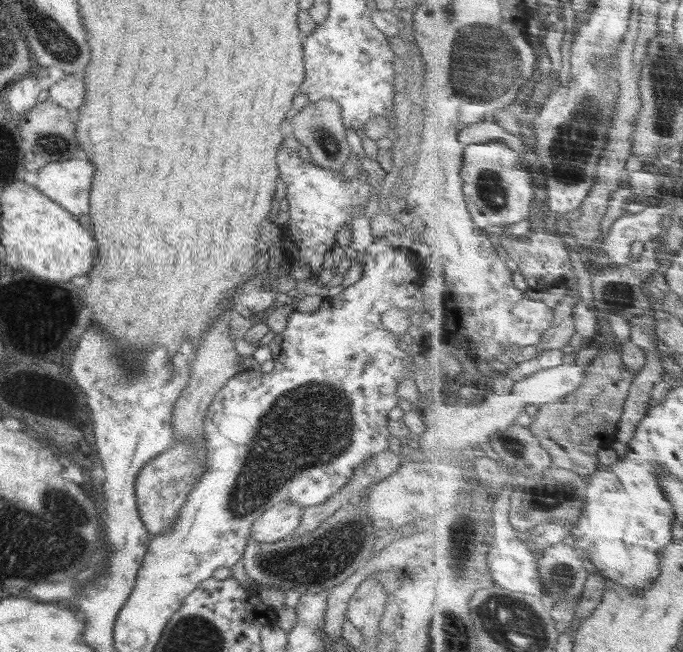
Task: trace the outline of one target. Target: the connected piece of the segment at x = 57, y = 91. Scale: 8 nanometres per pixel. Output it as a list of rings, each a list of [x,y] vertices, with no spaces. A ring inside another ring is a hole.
[[[65,74],[62,79],[48,88],[50,100],[75,114],[86,104],[86,85],[82,74]]]

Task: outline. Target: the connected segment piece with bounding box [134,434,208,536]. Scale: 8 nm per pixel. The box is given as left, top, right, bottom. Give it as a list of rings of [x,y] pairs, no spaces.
[[[202,437],[204,443],[189,444],[187,440],[177,442],[173,448],[166,450],[162,455],[148,460],[138,476],[136,476],[136,504],[140,511],[140,519],[144,527],[148,529],[149,534],[158,536],[168,532],[170,528],[177,524],[180,508],[186,502],[186,496],[194,490],[194,486],[198,484],[198,480],[202,478],[204,470],[206,470],[206,439]]]

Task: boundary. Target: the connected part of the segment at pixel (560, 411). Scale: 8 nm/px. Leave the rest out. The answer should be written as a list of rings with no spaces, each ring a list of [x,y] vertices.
[[[624,361],[626,370],[589,370],[585,384],[563,402],[540,406],[531,426],[553,456],[555,466],[578,472],[582,476],[591,476],[600,470],[598,451],[604,449],[604,438],[619,434],[619,428],[633,384],[637,376],[630,373],[630,366]]]

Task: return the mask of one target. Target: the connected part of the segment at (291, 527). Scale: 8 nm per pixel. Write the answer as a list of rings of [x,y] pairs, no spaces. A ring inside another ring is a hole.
[[[282,501],[266,509],[252,526],[251,538],[258,542],[276,542],[300,527],[303,508],[292,501]]]

